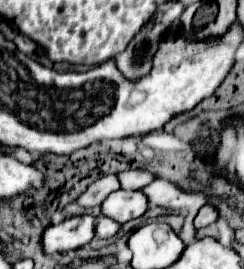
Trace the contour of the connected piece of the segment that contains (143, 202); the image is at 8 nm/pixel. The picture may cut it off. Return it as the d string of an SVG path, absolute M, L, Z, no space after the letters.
M115 191L101 205L101 215L111 217L113 221L127 223L141 217L147 211L147 197L141 191Z

